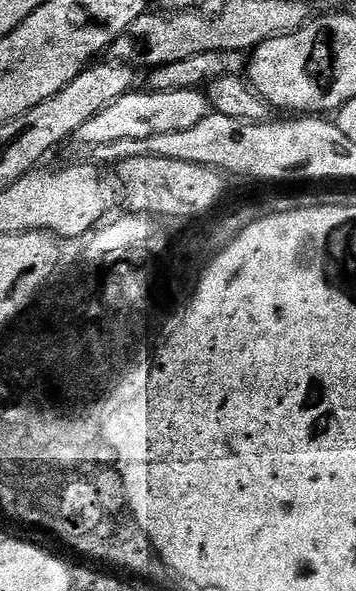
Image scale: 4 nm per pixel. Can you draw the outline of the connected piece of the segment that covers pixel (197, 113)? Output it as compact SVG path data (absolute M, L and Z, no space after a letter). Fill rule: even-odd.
M196 88L166 92L144 91L134 90L123 94L123 98L115 98L111 106L99 110L95 118L87 118L87 122L83 122L76 132L76 142L86 144L86 149L92 150L95 146L119 142L123 138L142 140L155 134L172 134L174 130L191 130L195 122L208 116L211 111L208 95Z

